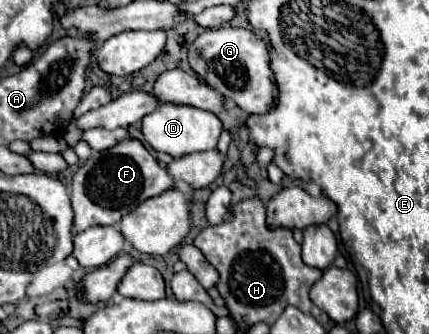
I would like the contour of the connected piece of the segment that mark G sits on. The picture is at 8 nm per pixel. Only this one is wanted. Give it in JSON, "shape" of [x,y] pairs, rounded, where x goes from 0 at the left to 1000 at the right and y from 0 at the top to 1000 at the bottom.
{"shape":[[[522,75],[513,87],[480,87],[438,147],[443,201],[522,290],[550,302],[550,314],[587,344],[625,338],[648,296],[639,213],[629,201],[625,135],[606,105],[583,87],[555,87]]]}

